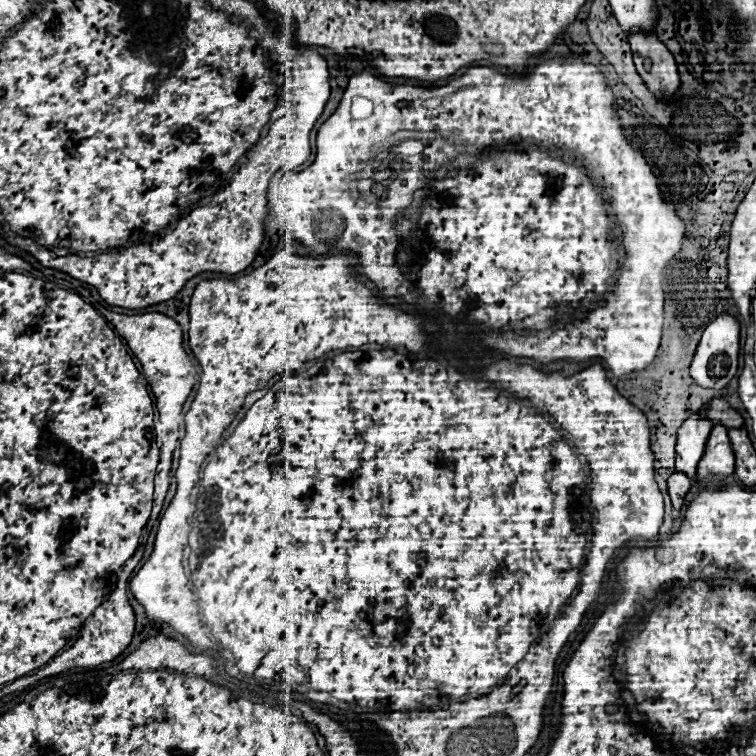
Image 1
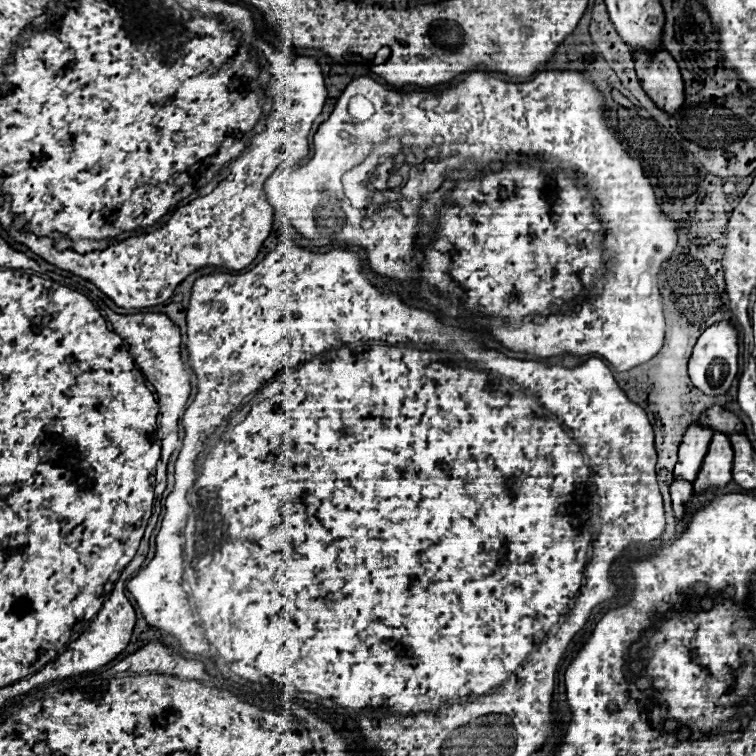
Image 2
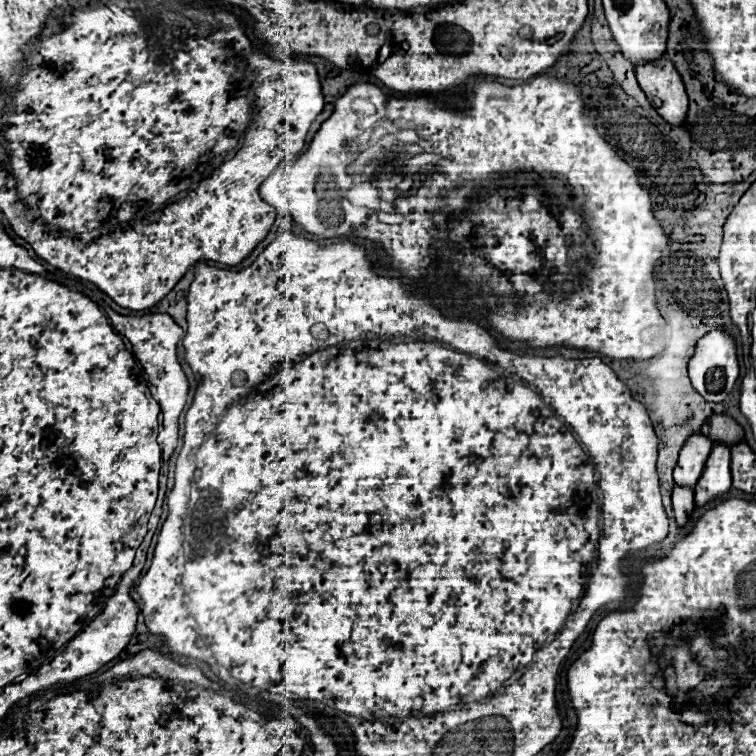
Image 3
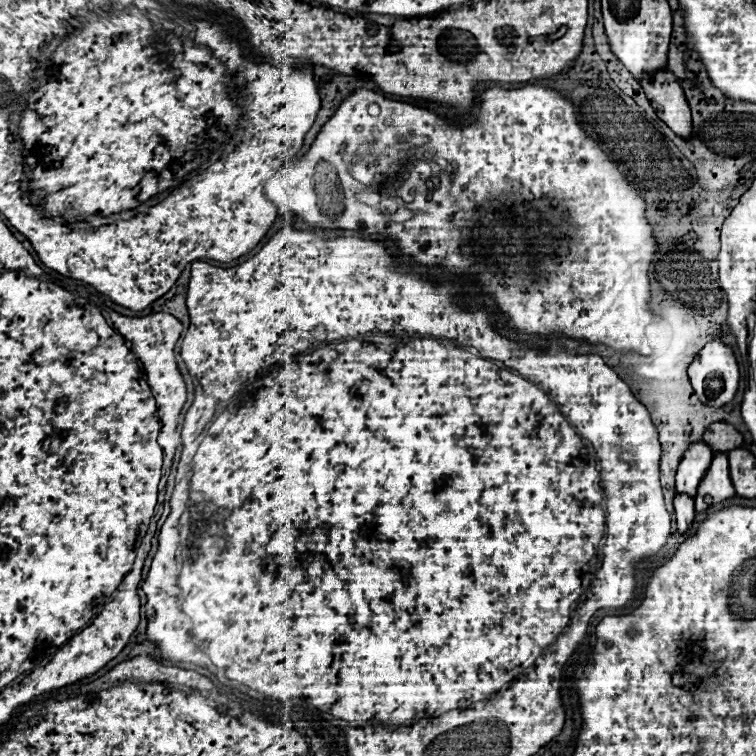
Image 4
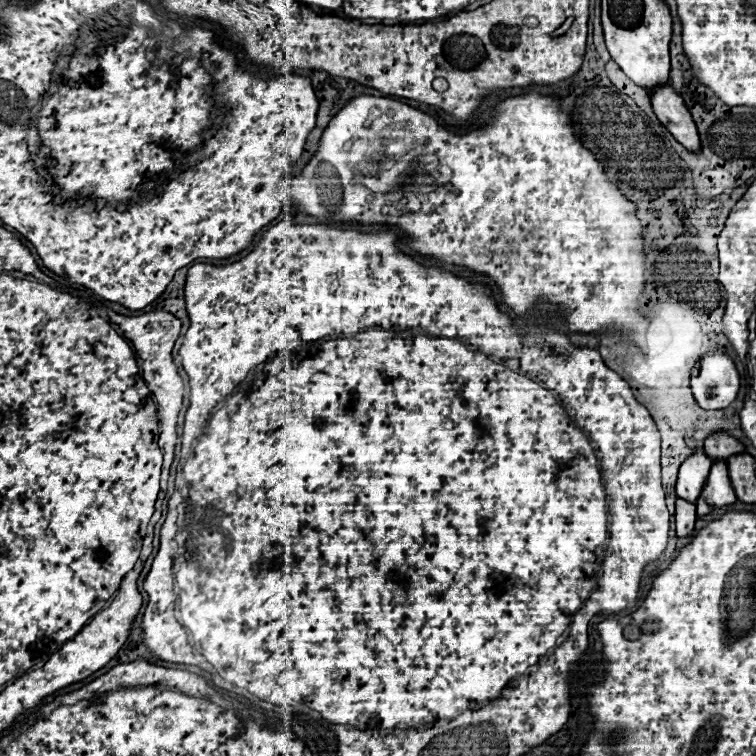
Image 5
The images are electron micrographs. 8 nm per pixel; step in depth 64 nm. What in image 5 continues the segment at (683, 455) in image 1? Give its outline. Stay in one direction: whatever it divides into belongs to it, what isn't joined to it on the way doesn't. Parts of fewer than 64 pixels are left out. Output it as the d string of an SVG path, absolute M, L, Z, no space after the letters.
M702 448L692 452L682 462L682 466L678 470L678 482L676 482L678 498L696 502L700 492L702 492L702 488L704 488L704 482L708 478L710 466L712 466L712 460L708 458L708 454Z

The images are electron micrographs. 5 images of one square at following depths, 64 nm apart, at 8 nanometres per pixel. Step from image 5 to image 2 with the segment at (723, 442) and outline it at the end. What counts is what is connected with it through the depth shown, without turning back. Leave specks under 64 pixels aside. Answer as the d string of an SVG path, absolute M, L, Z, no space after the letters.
M712 406L712 408L708 408L708 410L702 414L700 422L706 424L706 426L710 426L714 432L724 432L724 434L728 434L728 436L734 434L734 432L744 432L742 420L740 420L734 412L726 410L726 408L722 408L722 406Z

